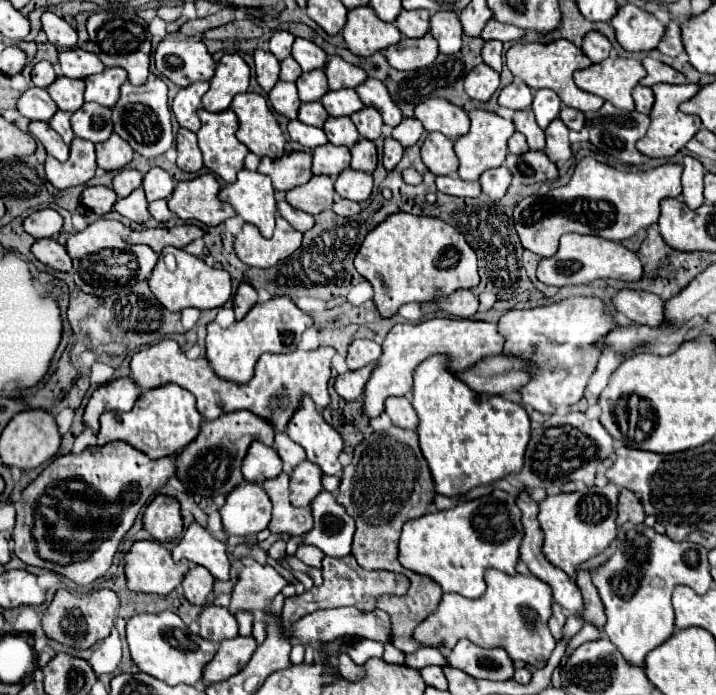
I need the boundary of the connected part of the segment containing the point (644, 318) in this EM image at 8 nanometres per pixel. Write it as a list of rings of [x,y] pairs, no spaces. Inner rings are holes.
[[[616,289],[612,295],[612,305],[620,315],[638,325],[656,327],[664,321],[664,301],[640,289]]]

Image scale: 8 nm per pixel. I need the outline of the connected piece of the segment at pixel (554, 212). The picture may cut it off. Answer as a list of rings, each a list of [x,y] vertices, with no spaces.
[[[584,157],[568,185],[550,189],[542,197],[522,199],[512,215],[514,227],[520,235],[522,247],[542,257],[552,257],[558,249],[558,241],[566,233],[598,235],[610,241],[622,241],[634,237],[640,229],[648,229],[658,221],[660,199],[678,197],[682,165],[666,163],[648,173],[622,173],[592,157]]]

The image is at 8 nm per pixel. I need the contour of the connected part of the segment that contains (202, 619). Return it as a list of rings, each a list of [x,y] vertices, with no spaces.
[[[206,605],[198,617],[200,623],[200,635],[204,635],[210,641],[226,641],[238,637],[238,625],[234,615],[220,605]]]

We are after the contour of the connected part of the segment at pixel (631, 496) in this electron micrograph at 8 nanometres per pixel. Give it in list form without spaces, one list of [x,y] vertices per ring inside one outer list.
[[[622,489],[620,499],[618,499],[618,525],[624,525],[626,521],[632,523],[644,523],[646,513],[642,509],[642,501],[636,497],[636,493]]]

